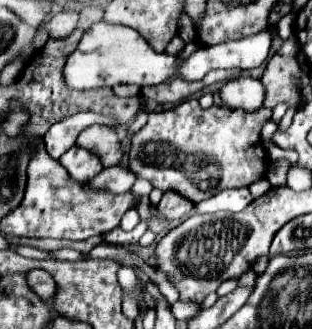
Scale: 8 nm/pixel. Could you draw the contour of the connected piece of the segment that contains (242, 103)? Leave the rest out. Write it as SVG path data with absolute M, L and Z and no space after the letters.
M237 77L227 81L219 91L221 101L231 109L257 111L263 105L265 89L259 79L253 77Z

